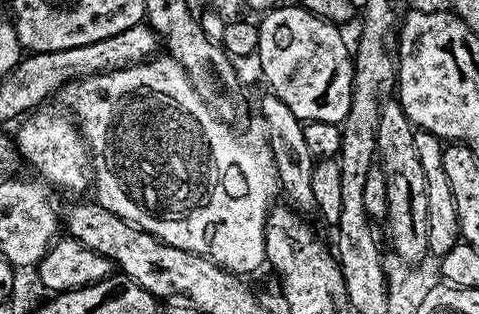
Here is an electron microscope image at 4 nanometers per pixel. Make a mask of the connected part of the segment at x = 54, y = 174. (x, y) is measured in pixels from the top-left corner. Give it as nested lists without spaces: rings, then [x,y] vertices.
[[[46,108],[31,112],[21,122],[23,125],[18,129],[18,137],[16,133],[19,154],[25,164],[27,161],[44,180],[62,189],[82,189],[86,184],[89,186],[92,181],[92,158],[77,124],[69,116],[66,118],[60,110]]]

